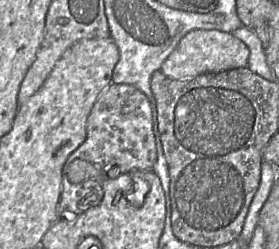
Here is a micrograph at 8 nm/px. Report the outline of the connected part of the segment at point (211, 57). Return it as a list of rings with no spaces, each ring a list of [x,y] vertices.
[[[196,29],[188,32],[162,63],[160,70],[174,80],[192,78],[204,73],[218,73],[248,65],[249,49],[231,33]]]

